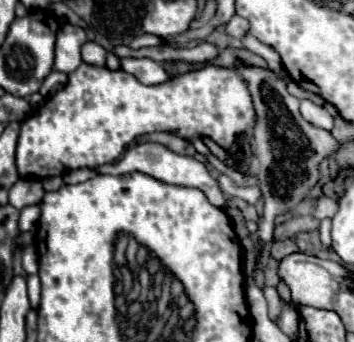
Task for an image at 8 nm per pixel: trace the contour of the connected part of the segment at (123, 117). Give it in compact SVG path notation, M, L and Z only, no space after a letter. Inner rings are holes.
M81 63L71 75L69 83L59 89L53 97L43 101L43 105L21 123L21 133L17 141L17 171L19 177L55 177L63 175L67 169L89 167L95 169L103 163L113 163L139 135L153 131L171 131L183 139L199 139L203 135L211 137L217 145L229 147L237 135L253 129L255 125L255 109L251 103L251 95L247 91L245 81L235 73L235 69L223 69L215 65L207 65L199 71L191 71L183 77L175 77L163 85L147 87L139 83L133 75L123 69L111 71L107 67L93 67Z

